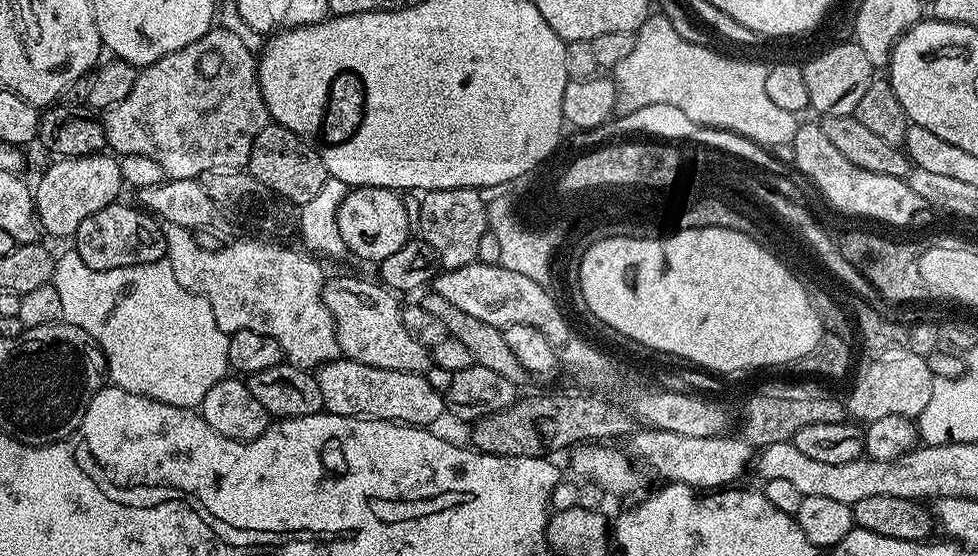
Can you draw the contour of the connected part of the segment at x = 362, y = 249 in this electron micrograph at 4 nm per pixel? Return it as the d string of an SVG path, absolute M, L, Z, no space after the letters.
M356 186L338 206L337 226L347 251L360 260L379 262L402 250L410 239L405 197L387 186Z

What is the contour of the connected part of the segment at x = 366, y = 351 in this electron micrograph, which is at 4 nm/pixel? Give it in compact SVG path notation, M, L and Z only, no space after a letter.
M340 276L337 280L329 279L324 286L324 305L336 321L336 341L340 347L339 355L349 360L357 360L366 366L374 366L382 370L398 370L399 372L427 373L430 367L429 349L422 346L406 330L404 309L397 293L387 289L379 282L371 284L368 280L359 280L356 276Z

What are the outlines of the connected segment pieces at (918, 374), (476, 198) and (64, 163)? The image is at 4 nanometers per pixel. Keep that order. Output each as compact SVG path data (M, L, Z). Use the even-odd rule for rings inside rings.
M925 357L912 358L903 362L887 364L881 362L876 368L863 369L860 381L852 388L852 393L846 396L846 412L853 421L871 422L878 418L890 418L892 416L917 419L922 410L930 402L934 372L930 370L930 363Z
M461 187L423 193L418 236L432 247L441 269L449 270L477 263L478 242L482 242L482 234L489 231L488 205L478 193L476 188Z
M115 155L65 156L51 162L40 181L34 184L34 199L39 227L52 236L75 237L78 226L90 214L98 214L98 210L117 203L121 199L120 191L125 191L120 161Z

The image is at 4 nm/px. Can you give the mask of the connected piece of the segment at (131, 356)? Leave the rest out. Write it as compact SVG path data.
M75 250L57 255L55 261L50 283L54 290L58 290L62 317L67 323L90 334L102 350L107 379L115 387L170 406L196 410L202 398L206 398L210 386L229 375L229 333L222 331L218 322L214 322L214 310L206 298L178 286L178 278L174 278L174 270L170 270L167 259L105 272L90 270Z

